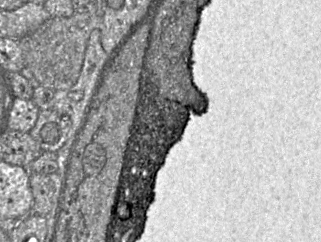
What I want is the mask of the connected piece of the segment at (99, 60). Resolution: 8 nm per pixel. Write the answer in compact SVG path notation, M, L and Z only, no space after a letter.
M94 29L90 33L85 50L83 65L76 83L68 89L63 89L54 92L53 107L49 109L55 109L58 112L67 115L71 121L71 128L68 135L68 139L66 140L65 144L56 152L57 170L50 175L52 183L54 185L54 198L59 190L61 181L64 179L64 167L71 144L74 140L78 128L80 127L84 119L90 102L101 80L102 74L107 64L109 63L111 57L112 56L109 56L104 51L101 45L99 29Z

